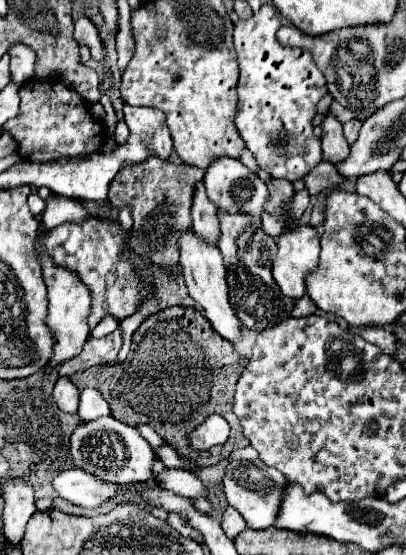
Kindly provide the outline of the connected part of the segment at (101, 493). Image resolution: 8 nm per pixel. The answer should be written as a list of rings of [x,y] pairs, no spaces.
[[[70,468],[52,478],[52,488],[60,498],[72,504],[78,504],[82,508],[94,508],[106,498],[114,496],[122,488],[122,484],[102,482],[80,468]]]

